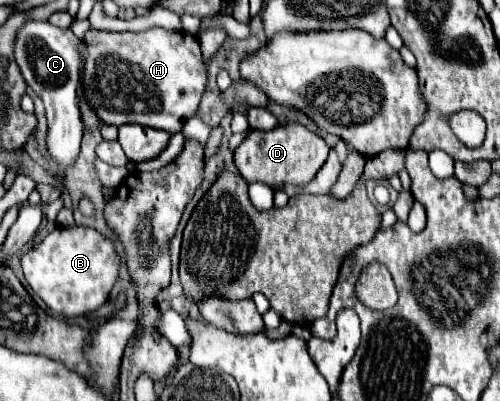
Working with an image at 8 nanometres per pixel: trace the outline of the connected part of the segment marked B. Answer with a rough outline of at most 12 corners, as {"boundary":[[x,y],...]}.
{"boundary":[[55,228],[21,254],[33,292],[83,316],[117,280],[113,244],[91,228]]}

